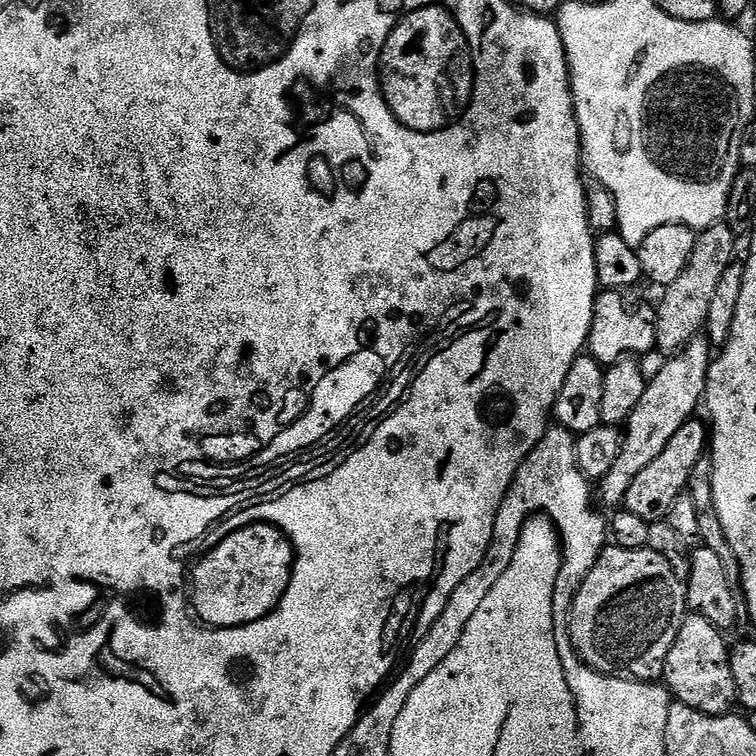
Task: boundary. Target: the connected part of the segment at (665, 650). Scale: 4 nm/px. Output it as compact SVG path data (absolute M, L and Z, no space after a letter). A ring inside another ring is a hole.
M608 546L600 553L599 558L594 562L594 566L580 584L576 597L572 599L572 611L568 618L568 632L572 635L572 646L575 648L577 656L584 663L589 664L595 672L600 672L604 676L622 676L629 680L656 682L664 675L664 663L670 654L670 646L674 646L674 638L678 638L678 630L689 612L688 590L685 581L680 580L678 574L674 574L674 570L670 570L670 562L666 562L666 558L662 558L662 554L658 554L650 547L626 550L625 548Z

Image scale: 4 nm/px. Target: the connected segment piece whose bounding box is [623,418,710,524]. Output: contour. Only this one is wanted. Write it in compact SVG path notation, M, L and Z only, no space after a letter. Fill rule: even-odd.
M700 418L686 421L682 430L678 430L678 434L674 434L674 438L666 442L666 450L662 450L662 454L658 454L658 458L654 458L654 462L650 462L650 466L646 466L646 470L642 470L642 474L638 474L634 482L630 482L623 507L628 508L630 514L638 514L638 518L648 524L667 520L670 506L674 506L676 499L685 495L690 474L694 474L694 466L698 466L698 462L705 457L709 444L710 432L705 421L704 424Z

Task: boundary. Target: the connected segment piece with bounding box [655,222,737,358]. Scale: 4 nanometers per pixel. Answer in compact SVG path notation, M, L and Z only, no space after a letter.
M721 222L711 224L697 235L694 242L694 250L690 254L690 260L686 262L686 268L678 279L663 289L664 297L656 309L656 347L661 357L676 356L683 350L695 336L701 335L706 318L710 314L710 302L714 295L714 289L718 287L718 281L722 274L737 259L736 233L731 224Z

